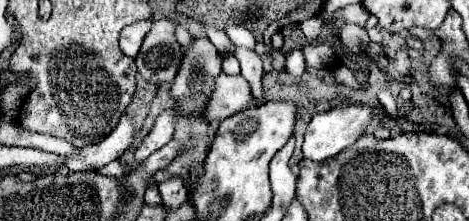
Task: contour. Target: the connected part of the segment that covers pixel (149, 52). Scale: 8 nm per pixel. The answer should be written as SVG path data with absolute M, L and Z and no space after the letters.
M162 17L152 23L152 29L144 37L136 65L140 75L156 85L172 83L182 63L182 47L176 41L176 23Z

